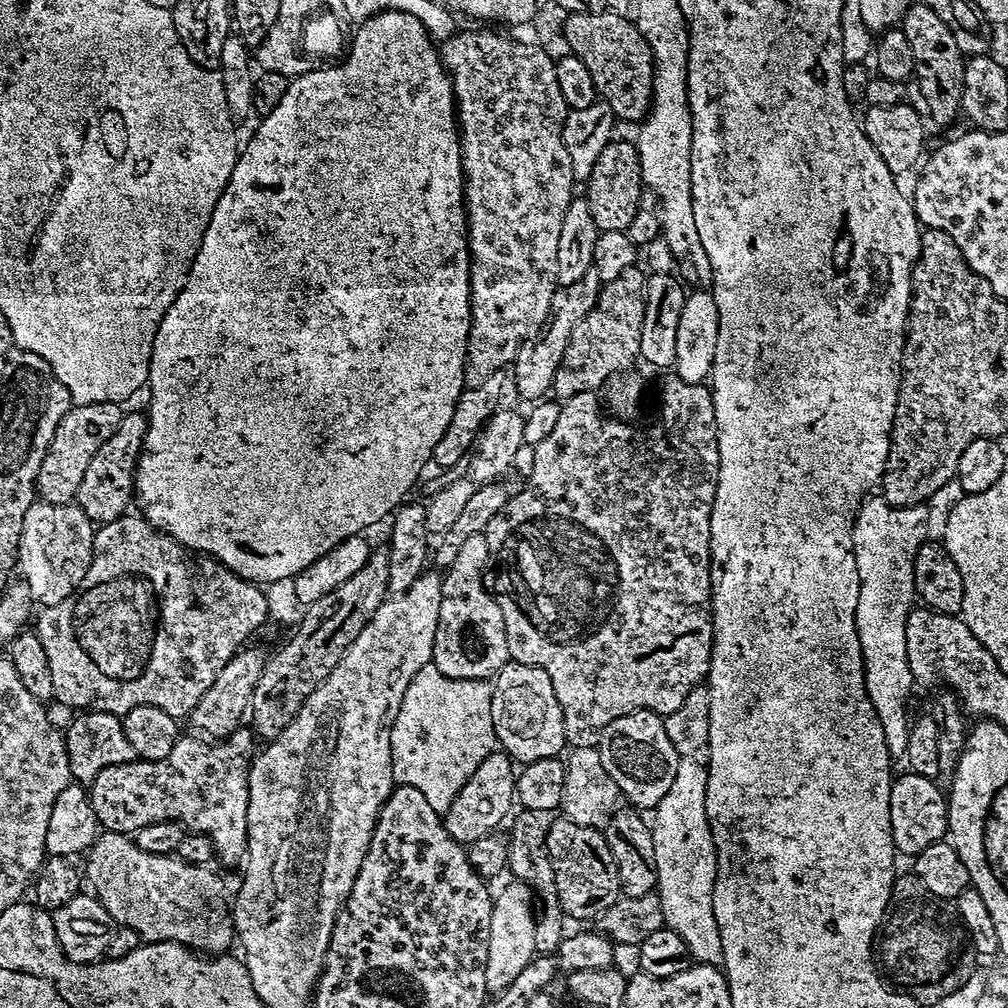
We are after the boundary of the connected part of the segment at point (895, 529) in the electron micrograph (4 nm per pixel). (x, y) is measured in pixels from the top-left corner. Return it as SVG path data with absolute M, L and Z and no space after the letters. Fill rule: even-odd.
M883 498L872 499L865 499L852 524L852 549L860 579L856 629L864 655L868 700L878 714L878 722L882 722L889 756L900 758L908 741L908 699L914 689L906 646L906 622L914 607L912 560L925 543L928 528L924 523L928 520L928 512L924 506L896 508Z

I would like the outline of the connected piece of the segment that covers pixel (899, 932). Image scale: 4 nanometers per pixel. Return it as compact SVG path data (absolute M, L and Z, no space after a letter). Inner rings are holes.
M915 874L897 875L892 884L890 907L878 932L878 960L883 971L892 975L891 983L913 996L921 1006L929 1006L958 990L972 976L978 963L968 931L956 915L955 907L930 894L922 878Z

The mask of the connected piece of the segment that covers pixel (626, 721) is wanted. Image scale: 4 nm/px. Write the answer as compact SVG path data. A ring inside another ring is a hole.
M643 708L630 714L622 714L622 718L614 718L610 726L600 733L598 745L602 754L602 766L614 778L616 787L620 789L623 799L637 810L655 809L662 798L666 798L666 790L674 783L674 774L678 774L679 754L674 750L674 742L666 735L664 717L656 712Z

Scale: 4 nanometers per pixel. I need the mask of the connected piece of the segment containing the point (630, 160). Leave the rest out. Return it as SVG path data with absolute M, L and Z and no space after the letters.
M613 138L606 146L606 150L598 154L598 162L594 162L594 170L590 170L586 188L586 199L597 230L600 233L610 230L627 232L630 222L634 222L634 214L642 206L640 192L645 191L635 143L631 139Z

